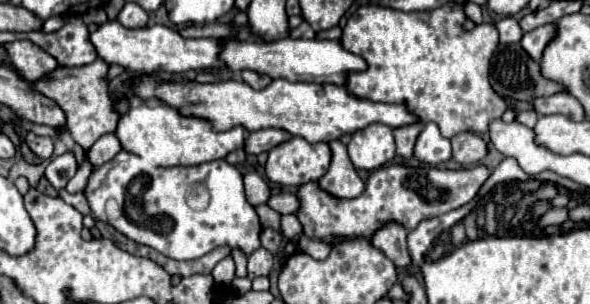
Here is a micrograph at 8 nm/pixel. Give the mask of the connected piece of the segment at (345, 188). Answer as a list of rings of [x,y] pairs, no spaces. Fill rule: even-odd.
[[[329,141],[331,147],[331,165],[329,171],[319,179],[319,187],[329,191],[335,197],[357,197],[363,193],[365,183],[363,179],[357,175],[349,155],[347,155],[347,147],[341,141]]]

